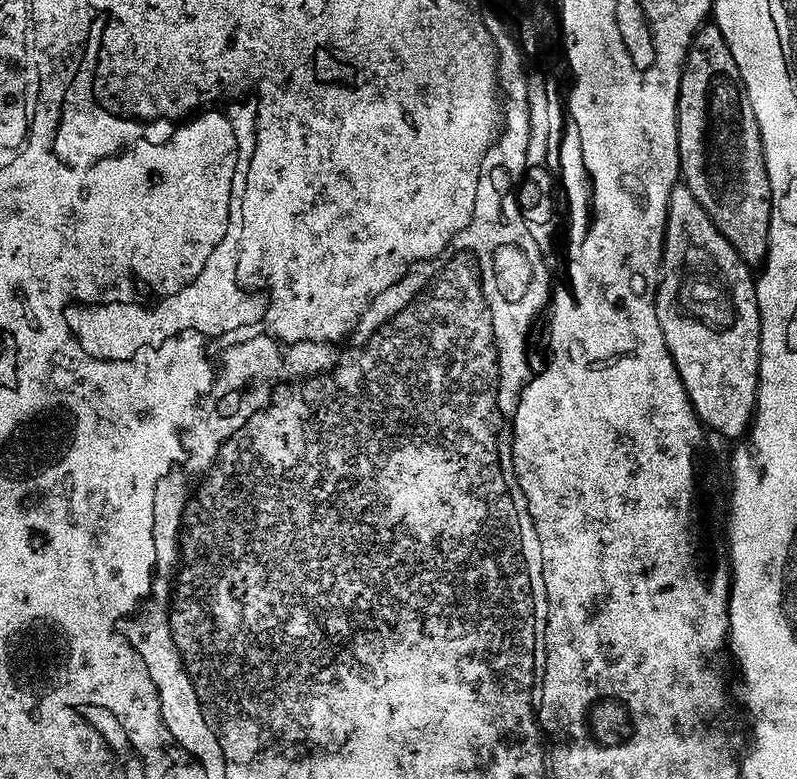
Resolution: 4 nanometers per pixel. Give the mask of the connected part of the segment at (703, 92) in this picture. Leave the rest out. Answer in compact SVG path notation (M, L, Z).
M714 22L701 24L700 29L692 36L692 47L688 50L688 56L684 59L684 73L680 79L680 94L678 96L678 106L676 107L676 125L678 126L678 148L680 150L680 175L683 187L686 187L702 202L702 208L718 226L718 230L723 234L730 246L734 246L736 253L750 266L760 266L764 263L764 255L768 253L768 239L770 238L770 218L772 217L772 191L770 182L766 174L766 162L764 161L764 147L762 138L758 130L758 118L754 118L754 106L750 106L750 98L744 89L744 83L740 77L738 66L734 62L734 54L730 54L730 46L726 42L725 29L717 26Z

